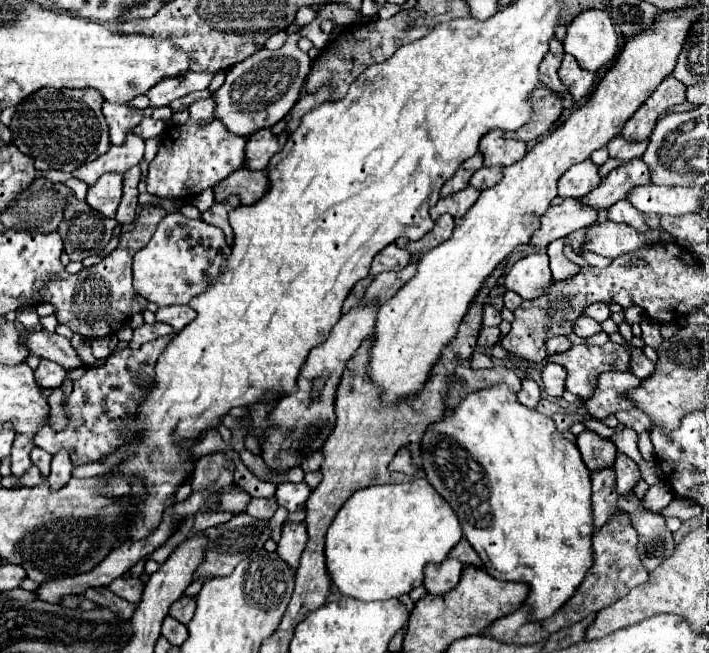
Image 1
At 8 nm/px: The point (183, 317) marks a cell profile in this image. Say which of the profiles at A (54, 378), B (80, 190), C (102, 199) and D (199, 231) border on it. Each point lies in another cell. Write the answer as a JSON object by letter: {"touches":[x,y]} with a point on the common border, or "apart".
{"A":"apart","B":"apart","C":"apart","D":{"touches":[173,305]}}

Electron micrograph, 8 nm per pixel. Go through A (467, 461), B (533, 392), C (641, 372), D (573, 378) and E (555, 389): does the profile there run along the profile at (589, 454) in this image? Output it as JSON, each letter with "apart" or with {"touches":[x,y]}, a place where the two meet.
{"A":{"touches":[582,458]},"B":"apart","C":"apart","D":"apart","E":"apart"}

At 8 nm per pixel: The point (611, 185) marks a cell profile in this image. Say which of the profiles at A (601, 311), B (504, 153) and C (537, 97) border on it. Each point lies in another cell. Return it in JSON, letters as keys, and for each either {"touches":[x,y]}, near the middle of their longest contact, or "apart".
{"A":"apart","B":"apart","C":"apart"}

